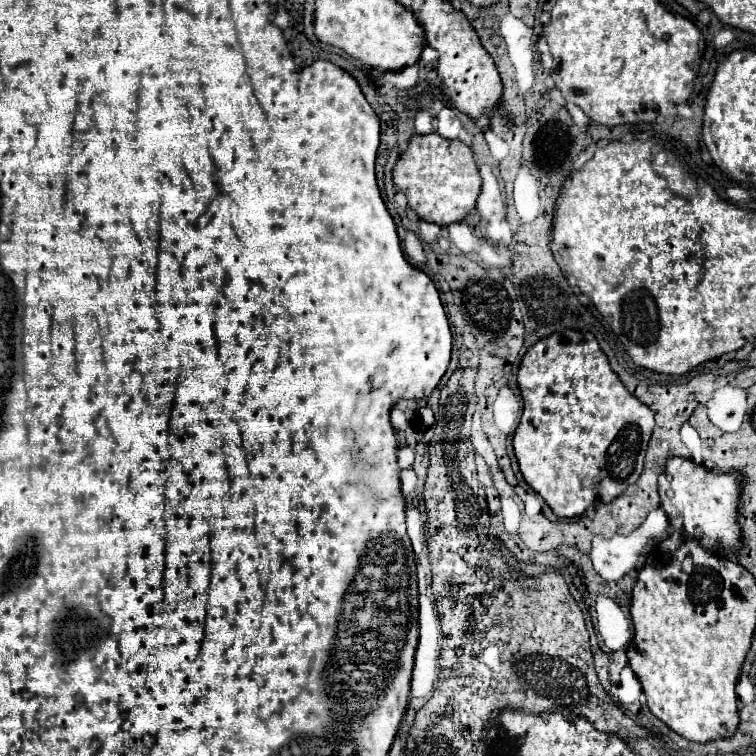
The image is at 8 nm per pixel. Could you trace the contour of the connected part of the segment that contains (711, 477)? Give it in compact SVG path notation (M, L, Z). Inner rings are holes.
M668 457L664 471L658 477L660 505L668 517L682 515L684 533L708 551L728 555L740 549L738 529L738 503L740 503L740 477L736 473L710 471L704 465L696 465L686 457Z

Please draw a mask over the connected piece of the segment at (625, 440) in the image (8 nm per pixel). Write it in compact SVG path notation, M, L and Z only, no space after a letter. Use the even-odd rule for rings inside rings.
M566 329L566 331L552 333L552 335L544 337L544 339L540 339L540 341L536 341L526 351L526 355L522 357L522 363L520 363L520 369L518 369L518 387L520 387L520 393L522 393L522 399L524 399L524 413L522 413L520 425L518 425L516 433L514 433L514 453L516 453L516 459L518 459L524 481L548 503L548 507L552 509L554 515L558 515L558 517L578 517L592 505L610 503L614 497L624 493L628 485L636 483L636 479L642 473L644 453L646 453L646 447L648 447L648 441L650 441L650 435L652 435L652 429L654 429L654 415L644 403L640 403L620 383L618 375L612 371L606 355L602 353L602 349L600 349L598 341L594 339L594 335L580 333L580 331L574 331L574 329Z

